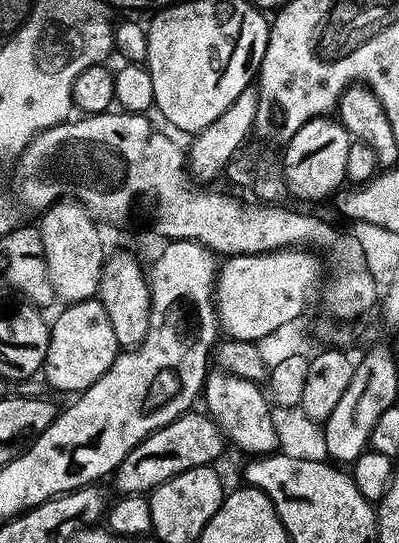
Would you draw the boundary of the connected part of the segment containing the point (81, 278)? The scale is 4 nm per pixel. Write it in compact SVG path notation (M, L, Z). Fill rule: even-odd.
M61 200L42 215L39 231L45 242L47 265L55 293L62 299L75 294L76 301L96 297L103 278L107 251L98 223L86 207L75 200ZM97 225L97 226L96 226Z

